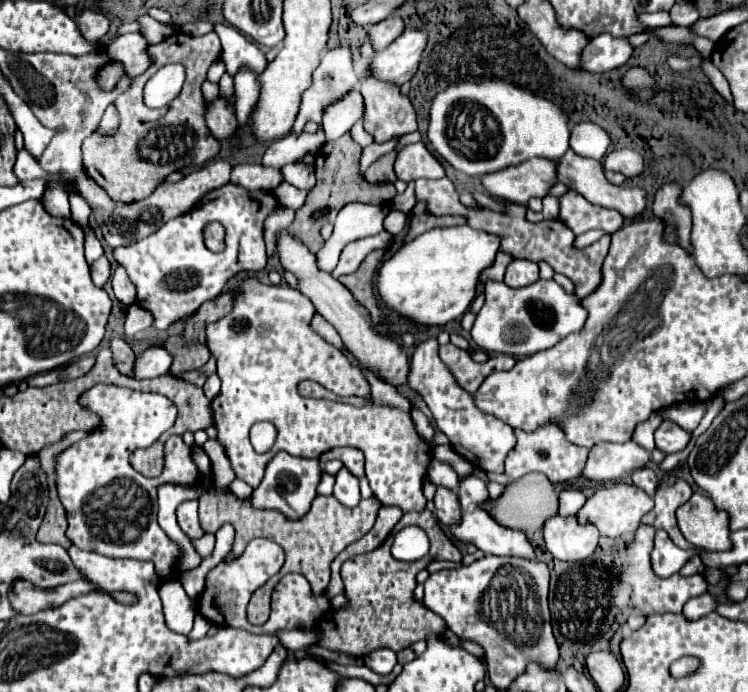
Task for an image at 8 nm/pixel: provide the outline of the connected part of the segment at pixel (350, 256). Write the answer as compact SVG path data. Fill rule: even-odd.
M383 230L378 235L372 235L372 237L364 237L364 239L358 239L358 241L352 241L350 245L346 245L346 249L342 251L342 257L334 269L334 277L338 279L340 275L346 275L346 273L352 273L358 269L358 265L364 261L364 257L374 251L374 249L384 249L392 243L392 235L388 231Z

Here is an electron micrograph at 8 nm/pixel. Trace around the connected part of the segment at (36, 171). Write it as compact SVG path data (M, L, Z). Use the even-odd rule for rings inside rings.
M24 147L18 151L18 159L16 159L16 167L14 167L14 169L16 169L18 181L48 179L48 173L40 169L40 165L34 161L34 155L28 155Z

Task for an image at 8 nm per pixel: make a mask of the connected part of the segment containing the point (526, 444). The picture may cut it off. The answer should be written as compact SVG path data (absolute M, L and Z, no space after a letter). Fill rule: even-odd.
M548 421L546 425L540 425L534 433L514 429L514 435L516 435L516 445L506 457L506 471L504 471L510 481L514 481L514 479L518 479L526 473L540 471L552 483L562 483L562 481L570 481L570 479L578 477L584 463L586 463L588 449L582 449L580 445L574 445L574 443L566 441L566 433L562 433L562 425L558 425L554 421Z

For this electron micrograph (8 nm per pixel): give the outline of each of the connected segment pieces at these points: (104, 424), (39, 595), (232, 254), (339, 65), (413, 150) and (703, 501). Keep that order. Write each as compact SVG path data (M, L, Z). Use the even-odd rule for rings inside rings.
M94 385L78 401L84 409L98 415L100 423L82 441L56 455L56 489L68 517L66 537L84 551L154 561L164 579L170 579L170 569L180 557L180 549L156 523L156 487L166 481L194 483L198 469L182 437L170 437L166 441L166 465L156 479L142 477L134 471L128 457L138 447L152 445L174 425L176 405L158 393L142 393L114 385Z
M16 581L10 589L10 605L22 615L32 615L42 609L62 605L82 593L90 593L90 589L94 589L94 585L88 585L86 581L72 581L54 589L38 589L28 581Z
M228 183L220 189L210 191L194 205L194 209L176 219L170 219L146 239L126 247L116 247L114 259L126 269L130 281L134 283L136 303L152 313L152 327L168 329L174 321L192 315L204 301L218 297L224 285L238 271L264 269L266 249L262 239L262 225L266 215L272 213L276 205L278 201L270 191L248 191L240 185ZM239 205L258 209L242 209ZM208 221L218 221L226 229L226 249L222 253L212 253L204 245L204 227L208 225Z
M336 47L326 51L312 75L312 85L302 93L302 105L292 133L302 133L306 121L320 123L324 107L348 89L352 89L356 81L358 75L352 67L350 49Z
M414 143L404 147L396 157L394 171L396 171L396 177L402 181L444 177L442 165L428 153L424 143Z
M694 493L686 505L678 507L678 527L686 541L706 551L728 551L732 547L728 539L728 517L724 511L716 511L710 497Z

